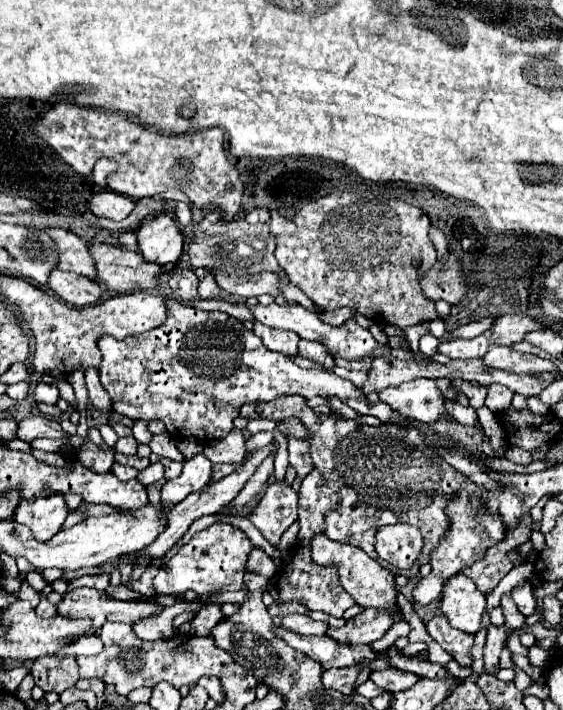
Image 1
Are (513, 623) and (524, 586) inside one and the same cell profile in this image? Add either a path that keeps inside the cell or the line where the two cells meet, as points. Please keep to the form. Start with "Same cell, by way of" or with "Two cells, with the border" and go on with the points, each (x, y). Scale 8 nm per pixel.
Two cells, with the border (511, 593), (513, 604), (516, 604), (516, 607), (518, 607), (518, 611), (520, 611), (522, 615), (525, 615), (527, 617)

